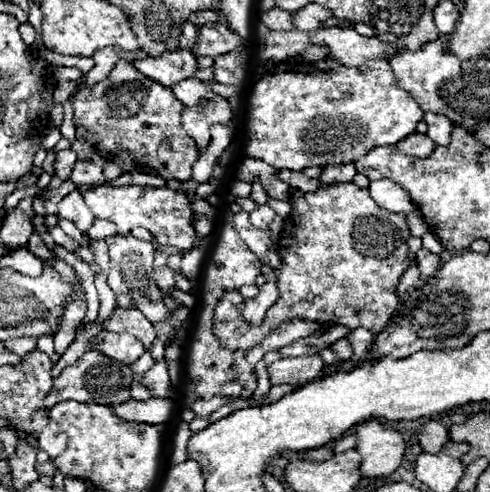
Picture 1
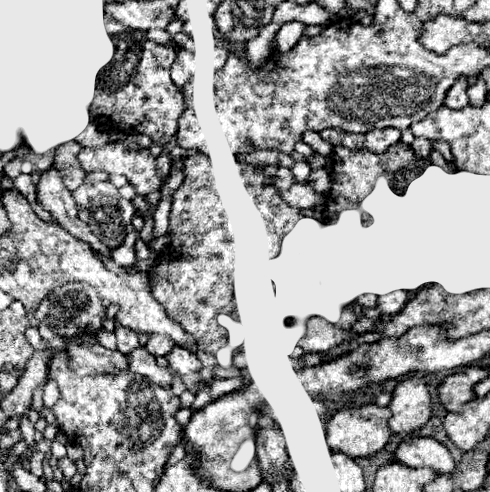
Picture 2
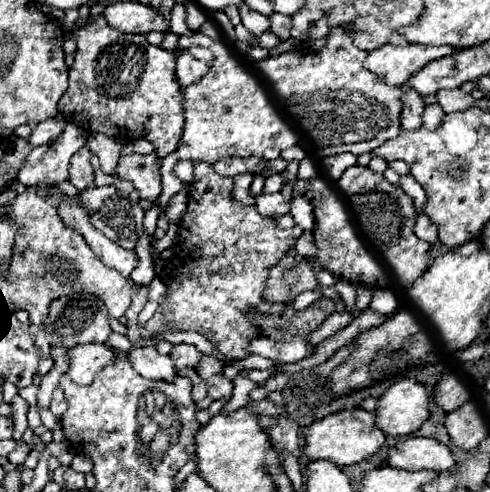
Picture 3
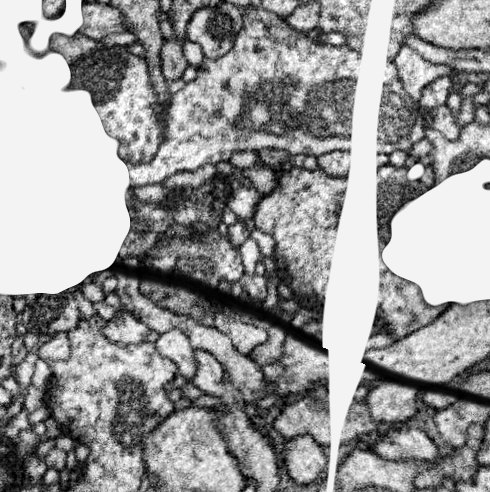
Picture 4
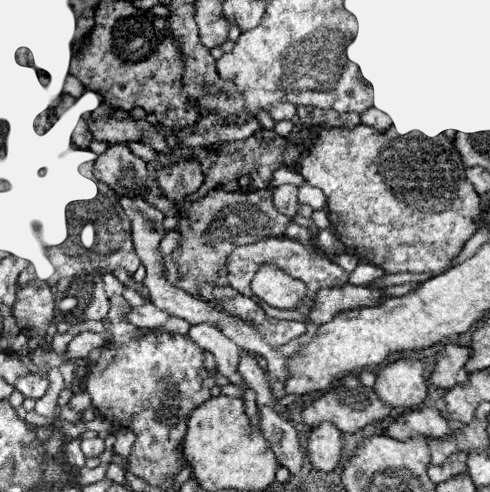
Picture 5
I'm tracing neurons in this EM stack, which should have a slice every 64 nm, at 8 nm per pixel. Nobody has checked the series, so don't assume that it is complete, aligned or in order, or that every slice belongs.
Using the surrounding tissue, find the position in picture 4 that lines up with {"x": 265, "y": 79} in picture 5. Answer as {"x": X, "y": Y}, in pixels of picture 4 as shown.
{"x": 223, "y": 117}

